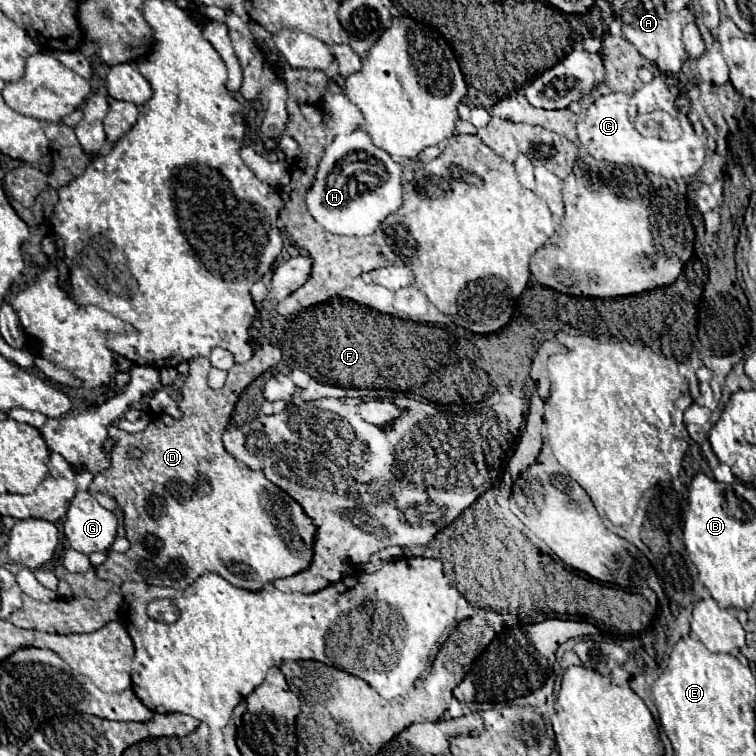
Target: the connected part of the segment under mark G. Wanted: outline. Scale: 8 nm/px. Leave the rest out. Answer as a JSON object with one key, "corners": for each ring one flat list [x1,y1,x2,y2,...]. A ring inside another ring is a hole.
{"corners":[[77,490,63,520,63,532,81,554,107,552,117,536,117,518,111,510,105,510,95,496]]}

